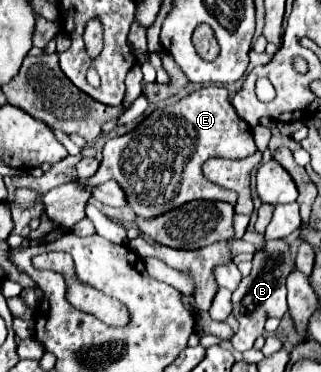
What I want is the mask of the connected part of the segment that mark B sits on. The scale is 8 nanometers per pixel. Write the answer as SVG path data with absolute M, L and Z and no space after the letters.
M285 241L267 243L263 251L257 251L253 257L253 271L239 283L233 291L233 317L239 321L239 331L231 339L231 345L237 351L247 351L253 347L255 339L263 335L263 325L269 317L281 319L287 313L287 289L285 279L293 271L293 257Z

